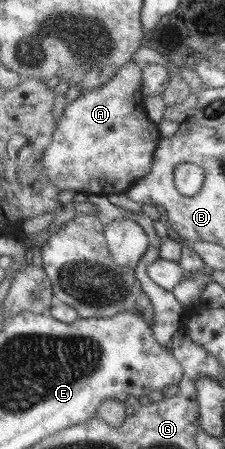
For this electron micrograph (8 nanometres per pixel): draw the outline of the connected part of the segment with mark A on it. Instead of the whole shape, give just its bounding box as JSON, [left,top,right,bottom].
[42,60,160,196]

